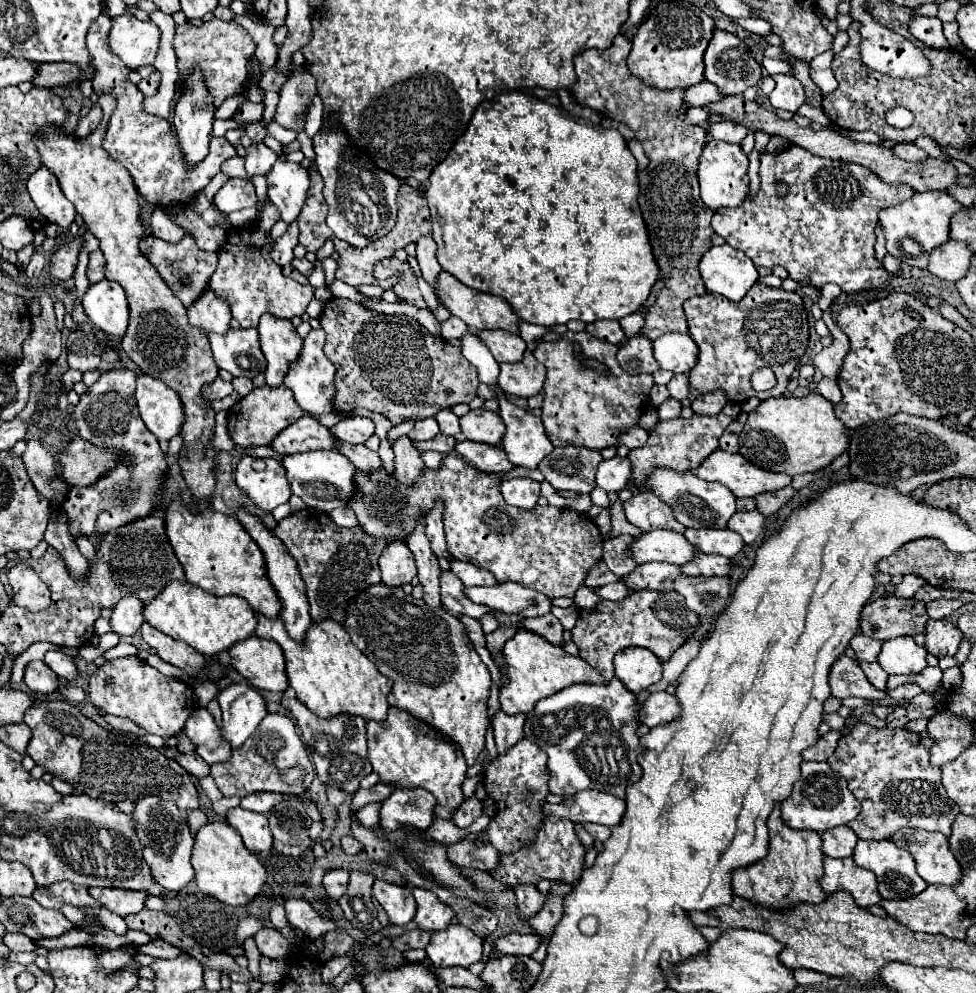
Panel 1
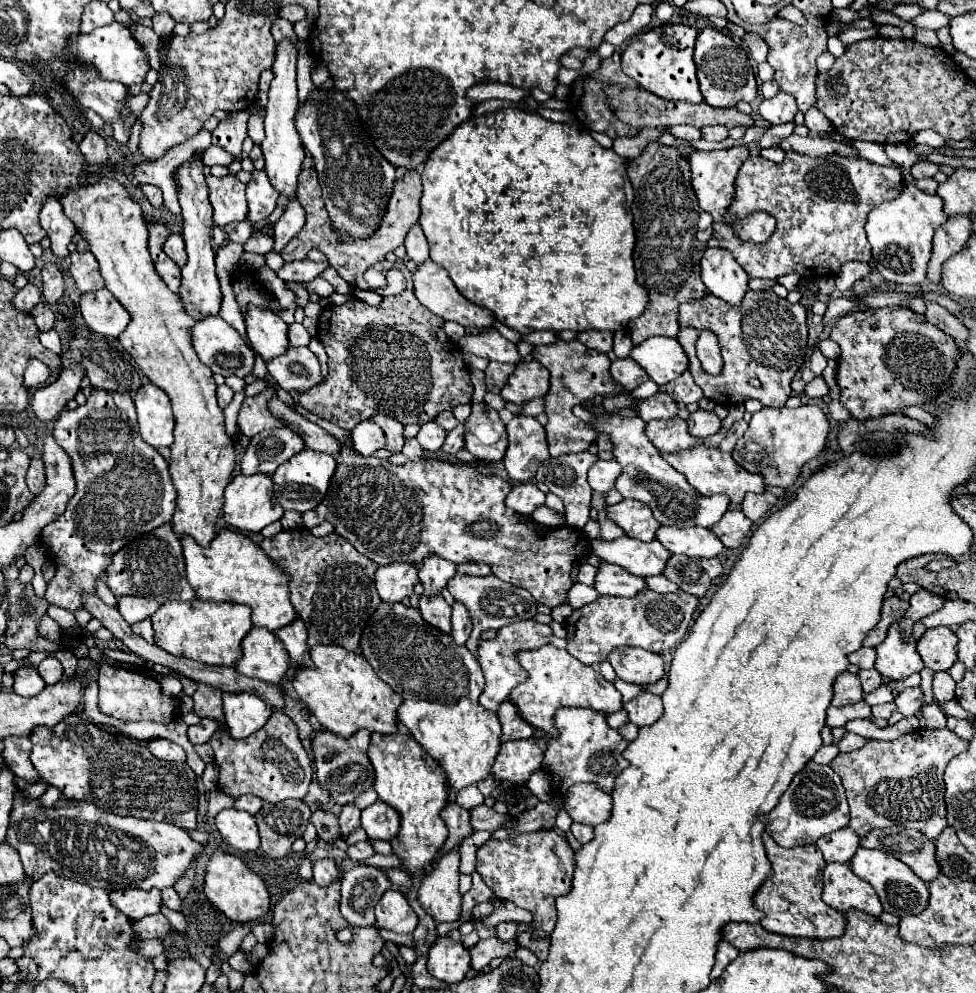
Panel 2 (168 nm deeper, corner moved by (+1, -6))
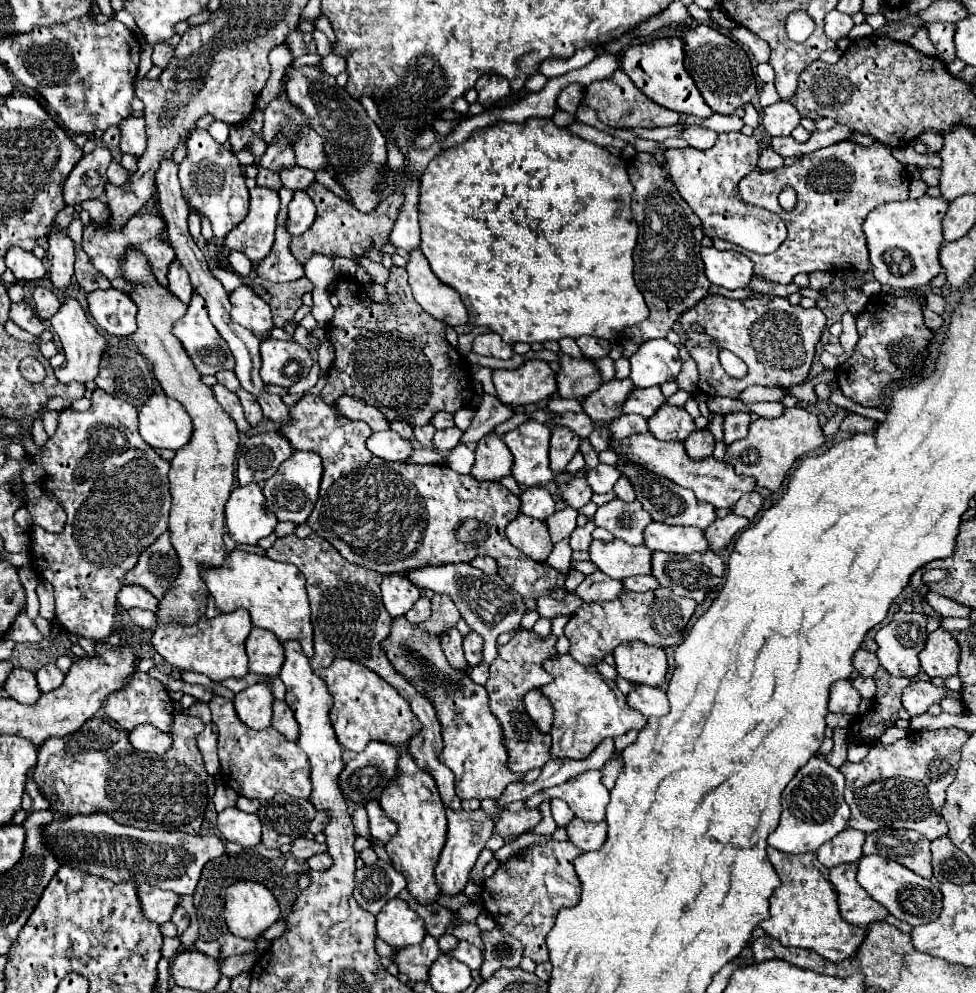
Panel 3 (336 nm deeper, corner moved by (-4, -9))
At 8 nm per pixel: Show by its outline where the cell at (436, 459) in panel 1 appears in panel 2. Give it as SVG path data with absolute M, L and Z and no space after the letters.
M405 437L405 445L403 445L403 455L409 459L409 461L417 461L421 455L423 455L423 449L419 447L417 439L407 439Z

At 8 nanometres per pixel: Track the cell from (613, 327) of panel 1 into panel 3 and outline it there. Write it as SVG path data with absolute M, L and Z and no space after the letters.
M580 336L576 342L578 342L578 346L580 346L580 350L586 358L598 360L598 358L608 356L608 352L610 352L608 342L600 340L600 338L594 338L594 336Z

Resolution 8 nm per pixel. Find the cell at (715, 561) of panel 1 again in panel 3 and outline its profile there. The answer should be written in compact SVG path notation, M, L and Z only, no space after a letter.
M654 552L652 554L652 574L658 578L660 586L670 588L674 594L684 598L694 598L698 604L704 600L704 596L716 588L724 578L724 562L716 552L704 552L704 554L668 554L668 552Z

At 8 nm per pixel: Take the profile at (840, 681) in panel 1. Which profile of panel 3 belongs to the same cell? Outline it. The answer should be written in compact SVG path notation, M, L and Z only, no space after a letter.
M838 680L830 688L830 712L842 712L842 714L858 714L860 694L856 694L850 680Z

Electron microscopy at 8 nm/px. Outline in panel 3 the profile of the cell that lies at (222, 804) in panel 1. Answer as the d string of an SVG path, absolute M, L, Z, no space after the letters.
M218 786L218 788L216 788L216 794L214 794L216 812L222 812L224 808L234 806L234 804L236 804L236 798L238 798L238 794L236 794L232 788L228 788L228 786Z

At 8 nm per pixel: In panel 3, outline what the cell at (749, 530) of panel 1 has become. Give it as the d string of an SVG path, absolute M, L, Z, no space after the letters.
M728 514L726 518L718 518L714 520L706 530L704 530L704 536L708 538L710 542L710 550L712 552L718 552L718 550L724 550L732 538L742 532L744 528L750 526L750 520L746 518L740 518L738 514Z

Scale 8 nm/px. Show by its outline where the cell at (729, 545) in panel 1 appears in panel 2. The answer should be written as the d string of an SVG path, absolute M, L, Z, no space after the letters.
M661 525L655 533L655 539L663 543L669 553L681 553L689 557L717 557L725 549L713 531L705 527L679 529Z

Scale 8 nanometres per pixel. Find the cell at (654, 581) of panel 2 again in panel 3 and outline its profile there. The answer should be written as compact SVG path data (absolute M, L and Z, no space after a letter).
M632 576L632 578L624 578L622 582L626 590L634 590L634 592L648 592L648 590L660 588L656 578L652 576Z

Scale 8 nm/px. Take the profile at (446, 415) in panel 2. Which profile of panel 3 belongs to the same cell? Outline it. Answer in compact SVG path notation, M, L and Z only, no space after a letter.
M438 412L432 418L432 424L434 424L434 428L452 428L454 426L454 416L448 414L448 412Z

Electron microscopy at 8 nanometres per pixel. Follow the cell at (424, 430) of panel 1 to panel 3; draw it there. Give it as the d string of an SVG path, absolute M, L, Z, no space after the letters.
M456 426L454 428L448 428L448 430L436 430L436 434L432 438L432 446L438 452L448 454L460 442L460 436L462 436L462 430L458 430Z

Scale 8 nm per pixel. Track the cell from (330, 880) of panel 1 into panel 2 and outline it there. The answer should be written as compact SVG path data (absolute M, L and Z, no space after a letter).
M319 859L313 863L313 879L321 887L327 887L327 883L331 883L337 875L339 875L339 869L333 859Z

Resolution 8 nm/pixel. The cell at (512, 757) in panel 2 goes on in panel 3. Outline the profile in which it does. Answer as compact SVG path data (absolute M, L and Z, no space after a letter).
M520 630L514 634L514 638L506 646L498 646L498 656L490 666L490 678L484 684L490 696L490 710L498 718L502 726L502 738L504 746L508 750L508 768L518 774L526 774L528 770L542 768L552 756L550 756L550 734L542 734L534 722L528 718L522 698L526 692L544 686L552 680L550 674L544 672L542 660L556 656L556 636L538 636L534 630Z

